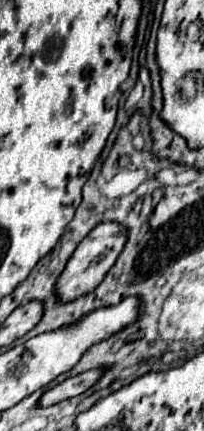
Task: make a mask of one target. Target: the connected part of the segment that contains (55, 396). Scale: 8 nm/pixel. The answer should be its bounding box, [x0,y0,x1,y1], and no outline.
[38,369,102,407]

